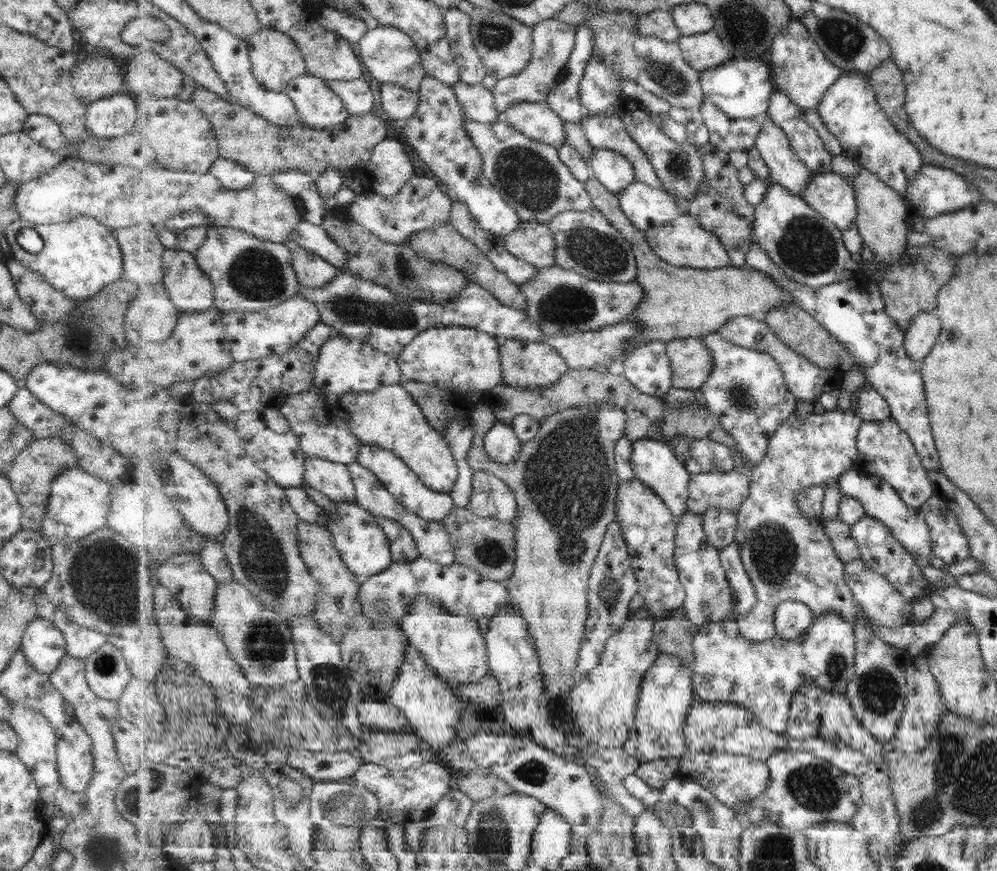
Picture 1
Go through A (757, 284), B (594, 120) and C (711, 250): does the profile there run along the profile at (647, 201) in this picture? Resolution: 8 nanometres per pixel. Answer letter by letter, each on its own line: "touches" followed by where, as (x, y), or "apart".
A: touches (627, 215)
B: touches (650, 184)
C: touches (665, 224)

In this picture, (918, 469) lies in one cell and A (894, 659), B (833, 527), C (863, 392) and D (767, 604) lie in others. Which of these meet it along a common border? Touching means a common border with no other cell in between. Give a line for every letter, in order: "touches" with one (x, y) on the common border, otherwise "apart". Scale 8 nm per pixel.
A: apart
B: apart
C: touches (877, 420)
D: touches (856, 443)

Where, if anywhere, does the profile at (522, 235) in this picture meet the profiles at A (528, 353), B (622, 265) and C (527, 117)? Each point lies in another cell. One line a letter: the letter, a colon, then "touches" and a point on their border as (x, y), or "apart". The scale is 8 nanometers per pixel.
A: apart
B: touches (555, 242)
C: apart

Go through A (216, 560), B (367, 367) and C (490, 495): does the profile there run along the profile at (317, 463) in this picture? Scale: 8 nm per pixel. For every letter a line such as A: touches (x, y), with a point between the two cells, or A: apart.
A: apart
B: apart
C: apart

